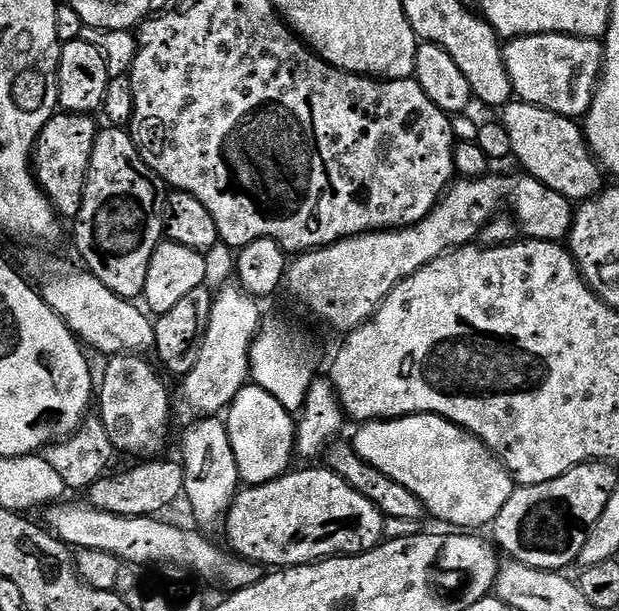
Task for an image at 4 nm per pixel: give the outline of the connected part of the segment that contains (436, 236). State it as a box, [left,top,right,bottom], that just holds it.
[285,172,575,332]

